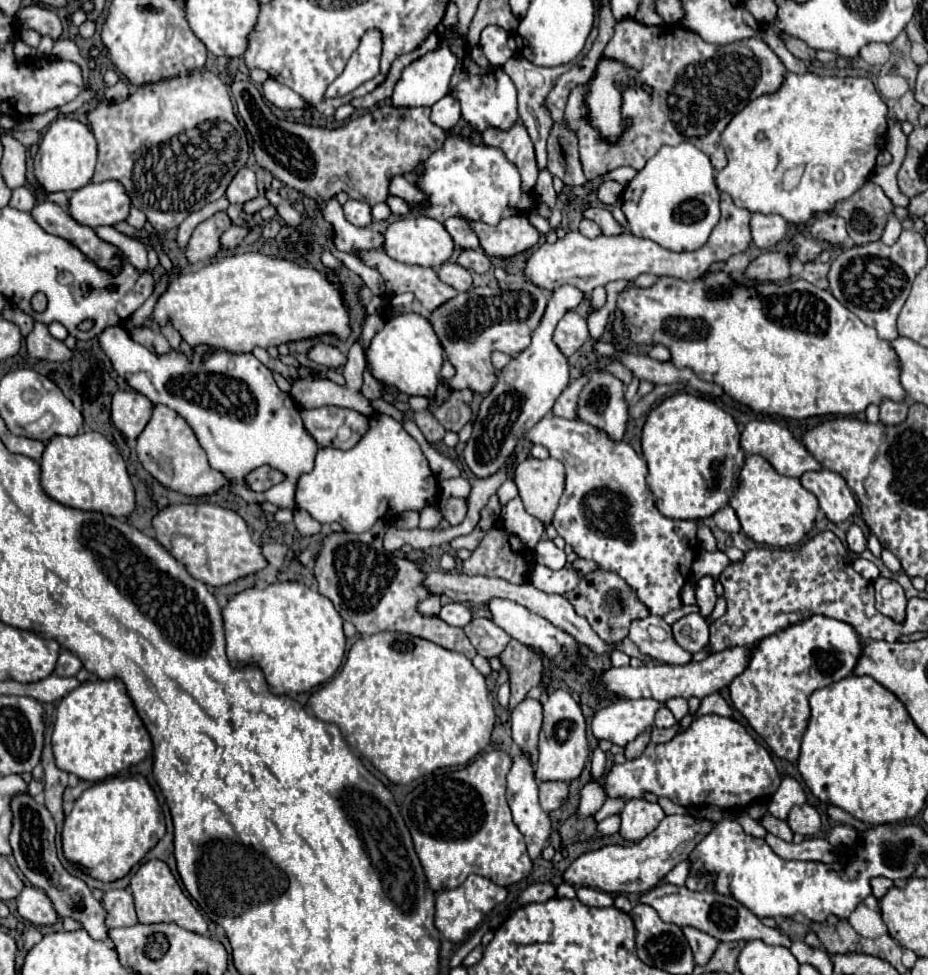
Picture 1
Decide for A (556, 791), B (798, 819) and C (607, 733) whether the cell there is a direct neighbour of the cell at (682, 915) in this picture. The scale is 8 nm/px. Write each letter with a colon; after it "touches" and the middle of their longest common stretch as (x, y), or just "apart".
A: apart
B: apart
C: apart

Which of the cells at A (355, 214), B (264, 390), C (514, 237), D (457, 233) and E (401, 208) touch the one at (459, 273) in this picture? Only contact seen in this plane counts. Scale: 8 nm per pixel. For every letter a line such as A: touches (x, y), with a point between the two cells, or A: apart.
A: apart
B: apart
C: apart
D: apart
E: apart

